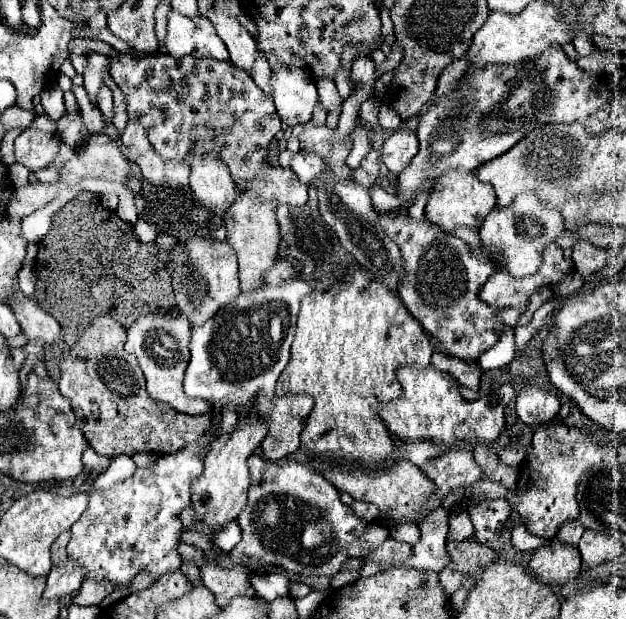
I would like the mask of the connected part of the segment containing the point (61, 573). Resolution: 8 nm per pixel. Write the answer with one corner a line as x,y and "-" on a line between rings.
66,560
64,564
52,566
48,578
46,578
46,588
42,598
44,600
60,600
66,598
68,594
78,592
82,586
82,572
80,568
76,568
76,564
72,564
70,560

